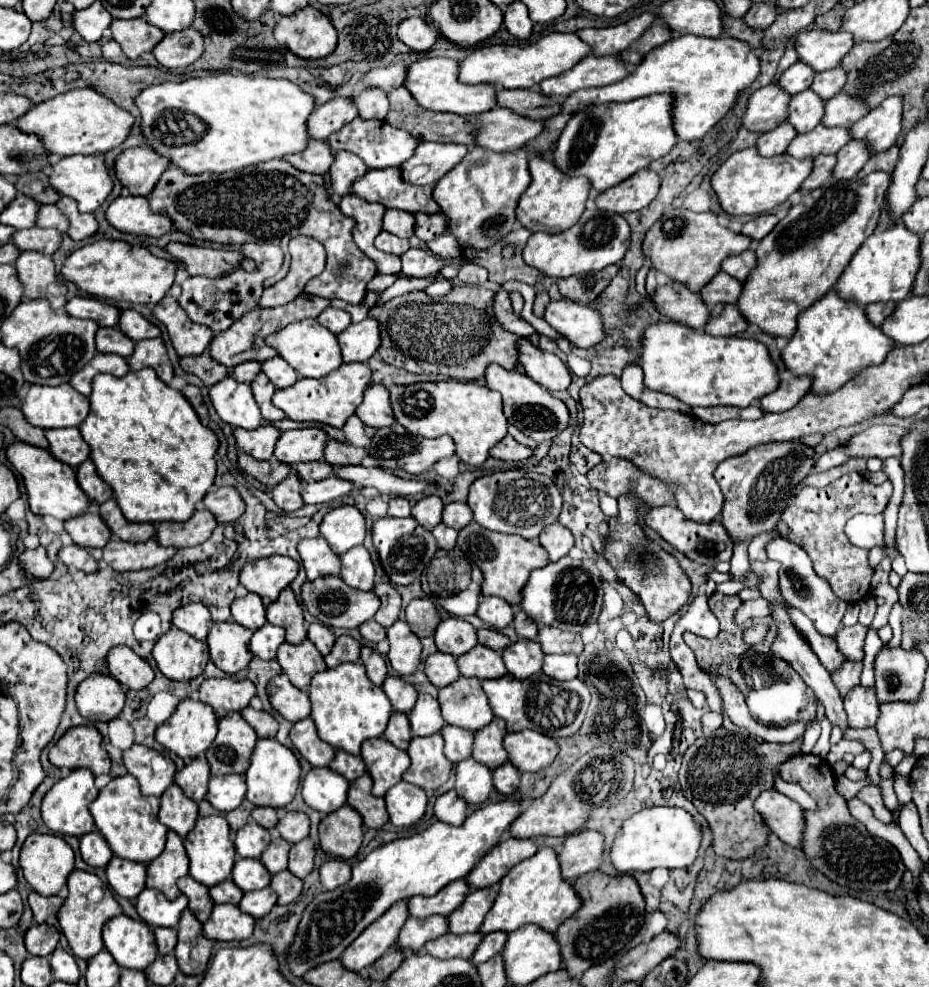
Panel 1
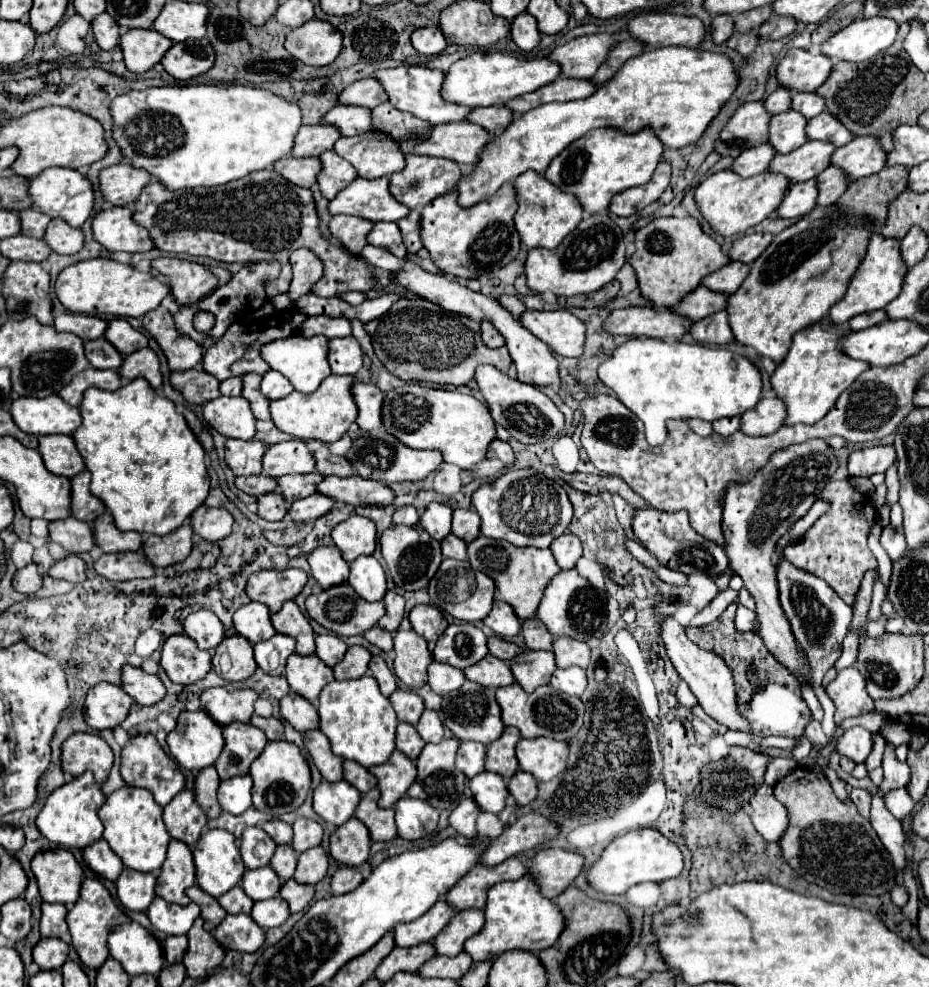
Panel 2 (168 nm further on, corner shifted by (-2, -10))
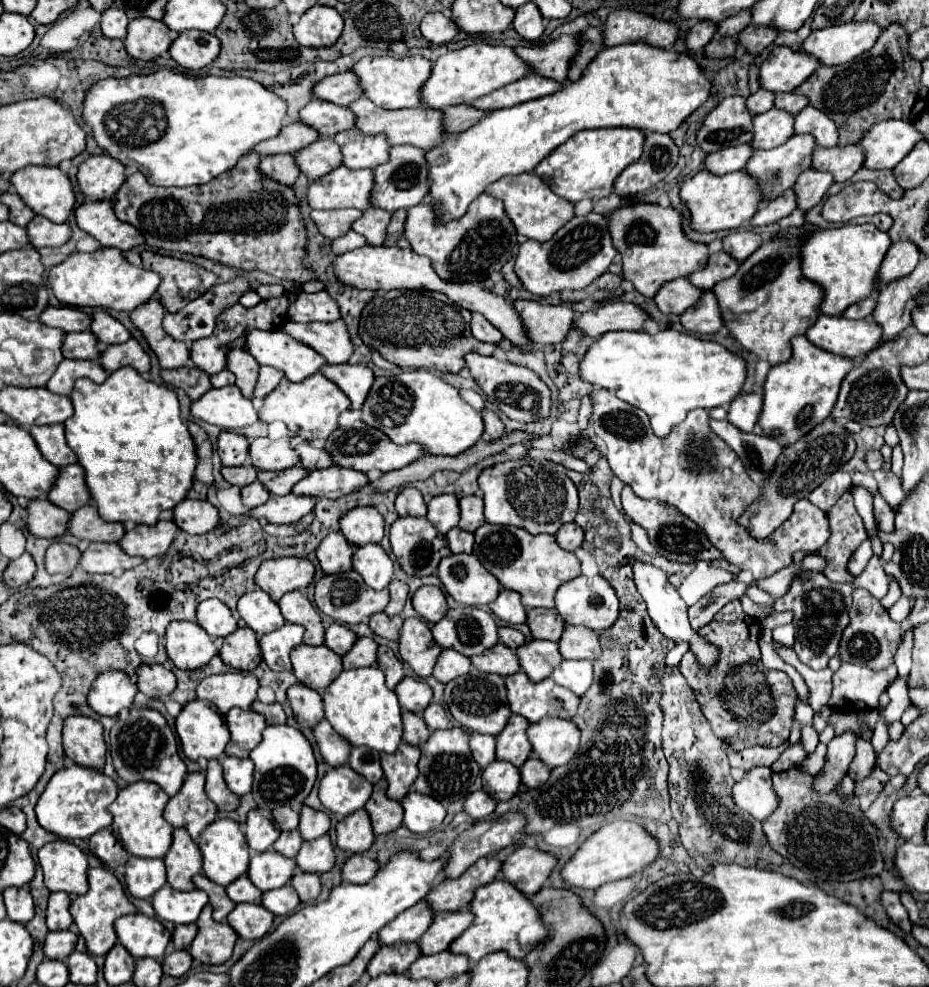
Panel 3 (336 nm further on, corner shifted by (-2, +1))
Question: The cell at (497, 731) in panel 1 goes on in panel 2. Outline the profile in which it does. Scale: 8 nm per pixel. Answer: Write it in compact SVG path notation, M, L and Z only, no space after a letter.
M505 728L503 736L487 746L485 768L509 780L519 770L519 762L515 756L515 746L519 740L521 740L521 734L517 728Z

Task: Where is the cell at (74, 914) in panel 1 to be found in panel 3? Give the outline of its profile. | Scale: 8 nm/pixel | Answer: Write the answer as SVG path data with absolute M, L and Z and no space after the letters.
M99 867L99 869L89 869L89 891L85 895L79 895L71 901L71 915L73 915L73 921L75 925L79 927L79 933L83 935L85 939L85 945L87 945L87 951L91 955L105 955L117 941L115 937L115 931L113 931L113 921L121 915L129 915L129 913L135 913L137 909L133 907L133 903L127 899L127 895L123 893L123 887L121 883L117 881L117 877L105 869L105 867Z

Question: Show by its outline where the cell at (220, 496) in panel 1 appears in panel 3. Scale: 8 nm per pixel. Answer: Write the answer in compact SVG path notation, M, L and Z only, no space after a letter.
M185 499L173 509L173 513L175 513L173 519L177 527L191 535L213 531L213 527L217 527L217 519L221 519L217 507L201 499Z

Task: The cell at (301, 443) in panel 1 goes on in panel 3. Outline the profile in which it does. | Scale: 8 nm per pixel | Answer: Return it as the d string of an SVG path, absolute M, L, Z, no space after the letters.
M289 435L277 441L269 437L253 439L249 447L249 457L257 469L269 469L269 471L281 471L301 463L301 459L297 459L297 451L293 451L291 447Z

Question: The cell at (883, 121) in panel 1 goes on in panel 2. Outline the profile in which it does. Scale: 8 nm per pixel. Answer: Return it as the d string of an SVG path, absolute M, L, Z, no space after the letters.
M853 138L849 144L833 152L831 166L841 168L847 180L855 182L885 168L885 152L877 146L877 138Z

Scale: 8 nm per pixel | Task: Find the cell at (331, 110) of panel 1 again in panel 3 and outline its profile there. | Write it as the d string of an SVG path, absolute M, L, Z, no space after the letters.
M291 123L287 127L281 129L281 133L265 143L259 143L255 147L257 153L261 155L275 155L275 153L297 153L301 151L305 145L317 141L319 135L317 131L313 131L313 127L305 125L305 123Z

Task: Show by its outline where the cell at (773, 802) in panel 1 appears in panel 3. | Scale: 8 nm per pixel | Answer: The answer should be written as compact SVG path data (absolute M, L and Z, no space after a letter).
M755 767L745 773L745 777L735 783L733 799L739 809L751 813L757 821L767 819L777 809L777 793L771 785L771 769Z

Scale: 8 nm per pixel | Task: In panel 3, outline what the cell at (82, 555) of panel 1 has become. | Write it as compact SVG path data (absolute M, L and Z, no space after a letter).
M55 541L47 549L45 567L49 573L71 573L79 565L79 559L81 559L81 551L75 545Z

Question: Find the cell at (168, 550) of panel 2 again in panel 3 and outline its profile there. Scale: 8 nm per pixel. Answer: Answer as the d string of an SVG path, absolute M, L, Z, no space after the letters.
M173 519L159 521L157 525L135 525L135 529L127 531L119 541L127 555L141 555L145 559L165 555L171 543L175 541L177 525Z

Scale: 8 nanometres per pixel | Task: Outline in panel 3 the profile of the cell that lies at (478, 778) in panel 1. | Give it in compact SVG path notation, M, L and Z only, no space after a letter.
M493 761L489 767L483 769L483 789L495 801L509 801L517 793L519 785L519 769L505 761Z

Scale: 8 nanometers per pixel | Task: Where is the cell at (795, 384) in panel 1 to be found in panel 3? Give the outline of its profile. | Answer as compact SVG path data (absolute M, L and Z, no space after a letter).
M749 393L749 395L739 395L737 399L731 401L729 415L727 419L741 431L751 433L753 427L757 425L757 419L761 415L763 407L763 395L759 393Z

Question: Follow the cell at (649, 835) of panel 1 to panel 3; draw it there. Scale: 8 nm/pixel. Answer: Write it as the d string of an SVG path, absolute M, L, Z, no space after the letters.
M613 821L595 831L579 847L573 859L567 861L567 865L563 867L561 875L571 887L597 889L603 883L625 879L647 869L651 863L657 861L657 857L659 857L659 841L651 833L647 833L637 821Z

